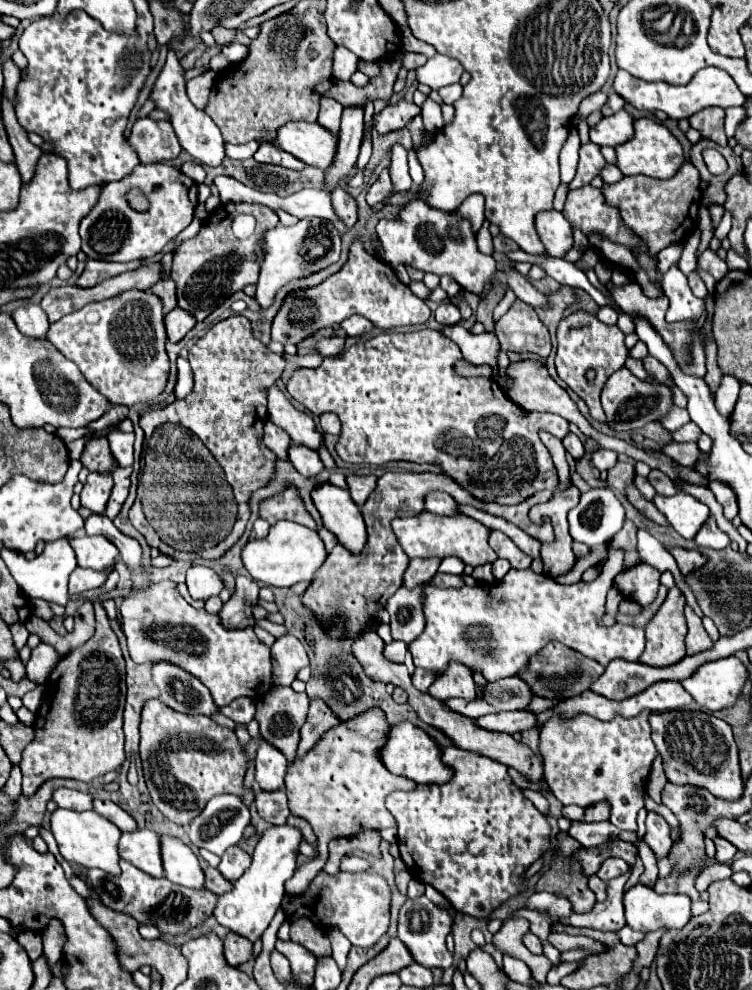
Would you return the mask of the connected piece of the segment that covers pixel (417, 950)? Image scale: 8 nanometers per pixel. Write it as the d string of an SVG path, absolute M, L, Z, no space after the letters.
M418 896L414 900L406 900L400 908L398 916L398 938L408 946L414 960L418 964L424 964L426 968L450 968L452 966L452 954L446 950L446 936L452 932L452 916L446 908L434 904L426 896Z

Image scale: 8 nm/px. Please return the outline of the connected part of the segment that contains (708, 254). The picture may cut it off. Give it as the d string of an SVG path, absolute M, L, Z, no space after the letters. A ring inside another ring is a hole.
M710 248L704 250L702 256L698 258L698 268L704 270L704 272L708 272L708 274L712 274L712 276L716 278L716 282L728 274L728 266L726 266L726 262L720 260L718 254L712 252Z

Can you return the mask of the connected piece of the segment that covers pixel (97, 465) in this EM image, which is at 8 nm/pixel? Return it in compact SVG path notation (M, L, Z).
M106 436L92 438L86 442L84 452L80 456L80 462L90 470L90 472L108 472L112 468L112 452L108 448Z

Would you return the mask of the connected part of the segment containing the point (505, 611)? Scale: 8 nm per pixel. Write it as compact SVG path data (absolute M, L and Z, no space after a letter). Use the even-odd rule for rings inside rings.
M608 548L607 559L602 566L600 576L594 582L578 582L578 584L560 584L552 576L536 574L530 568L528 570L510 570L502 580L494 584L490 590L490 584L476 584L476 586L462 586L462 588L428 588L426 600L424 600L424 616L426 616L426 630L410 642L410 652L414 658L414 666L430 670L434 674L442 674L450 662L460 662L468 666L472 672L478 670L488 682L502 680L508 676L520 674L532 654L538 654L548 642L558 640L566 644L568 648L598 660L600 664L608 664L614 658L626 658L626 660L638 660L640 652L644 652L644 630L624 624L614 624L606 628L600 624L604 616L606 606L606 594L612 586L614 576L624 568L624 550L622 548Z

